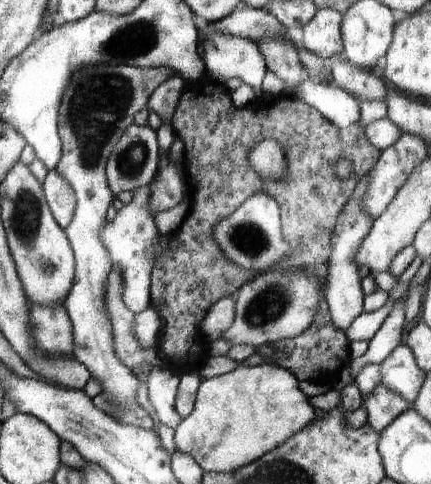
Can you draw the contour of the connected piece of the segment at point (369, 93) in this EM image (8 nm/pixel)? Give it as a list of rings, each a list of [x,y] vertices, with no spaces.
[[[343,53],[326,59],[325,66],[331,70],[333,84],[353,95],[360,102],[387,102],[387,83],[371,74],[370,69],[355,66]]]

